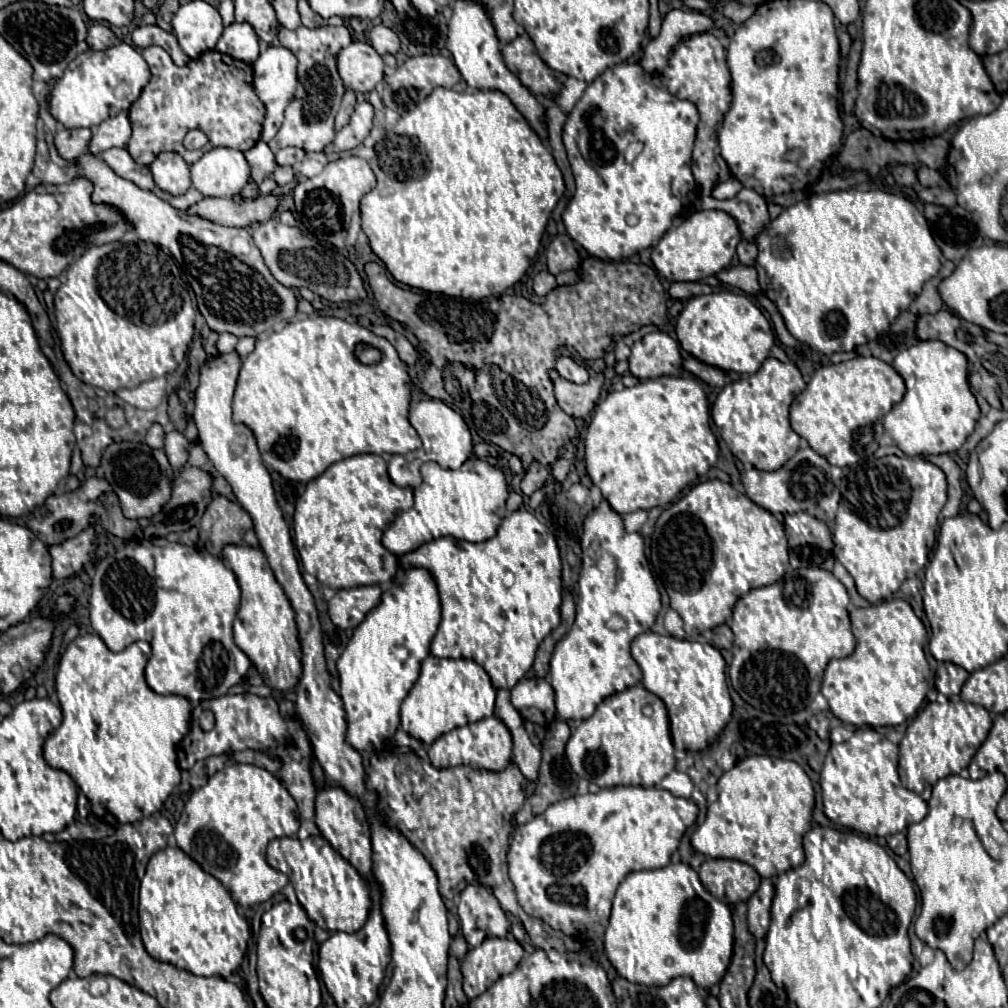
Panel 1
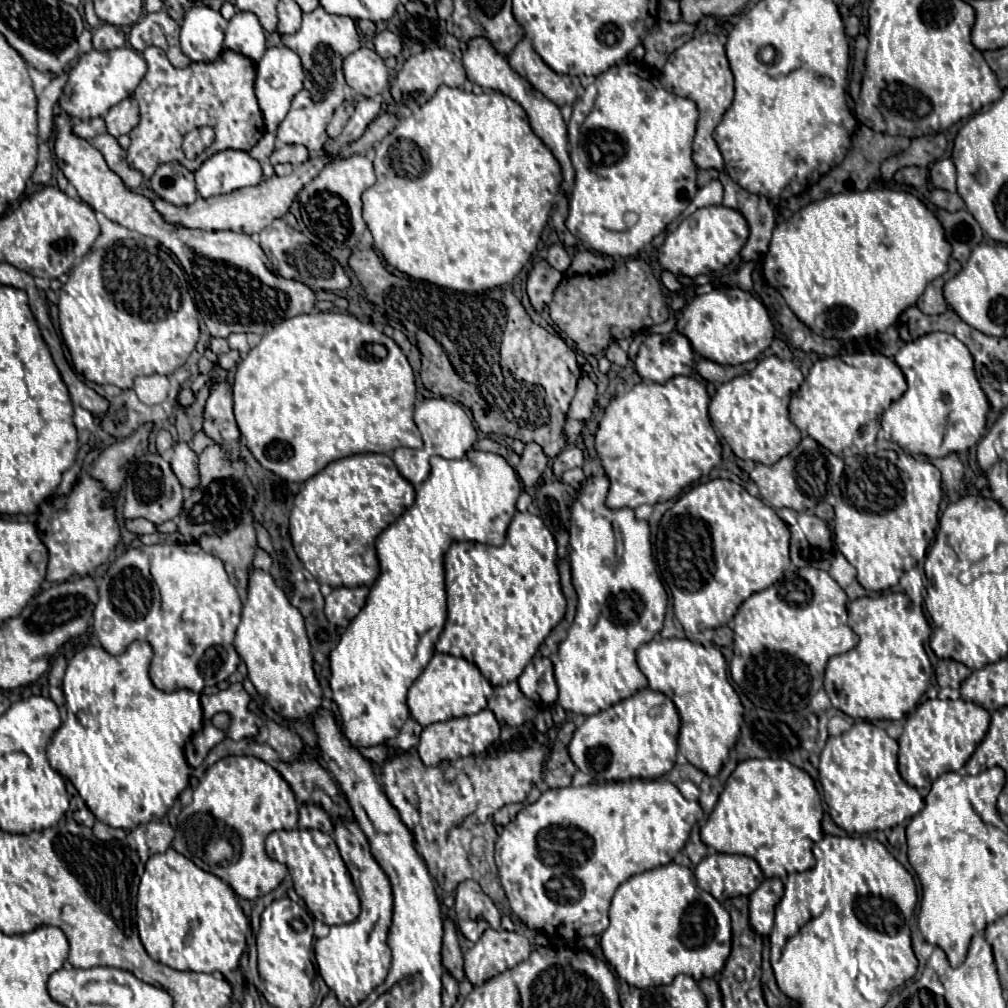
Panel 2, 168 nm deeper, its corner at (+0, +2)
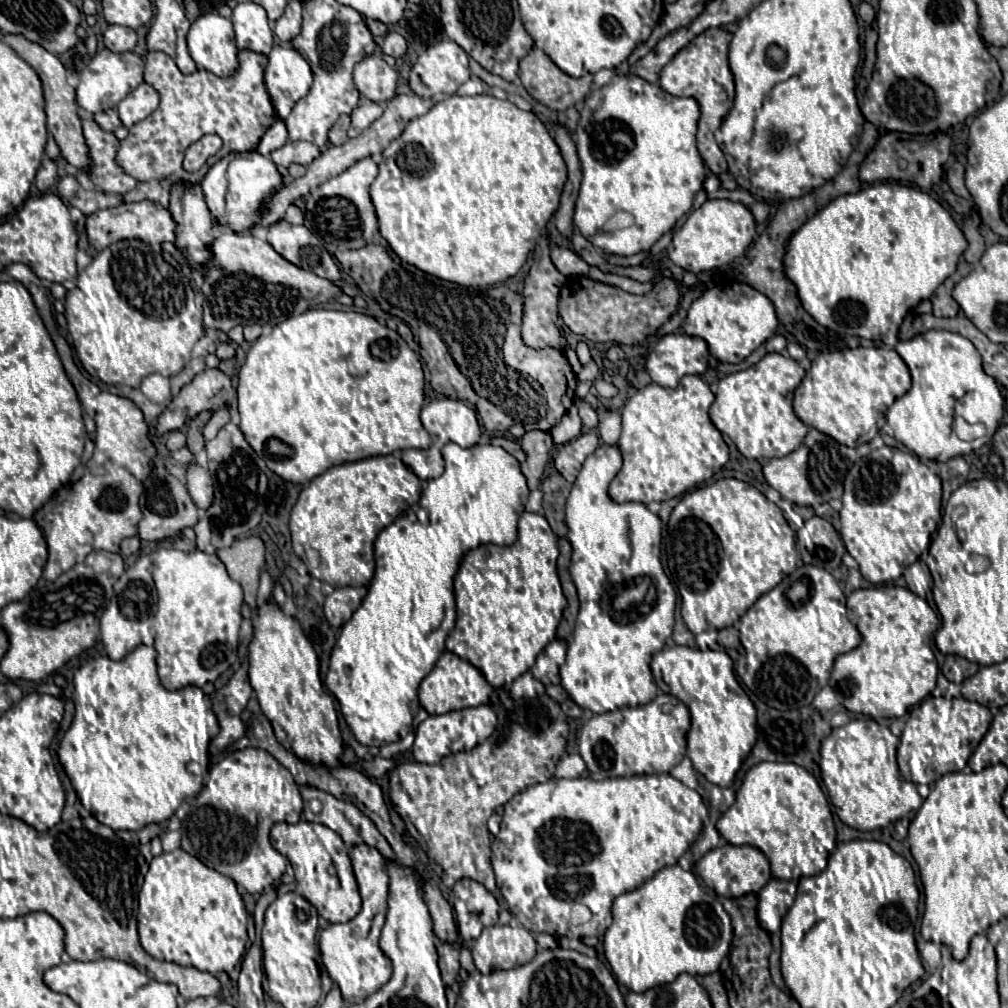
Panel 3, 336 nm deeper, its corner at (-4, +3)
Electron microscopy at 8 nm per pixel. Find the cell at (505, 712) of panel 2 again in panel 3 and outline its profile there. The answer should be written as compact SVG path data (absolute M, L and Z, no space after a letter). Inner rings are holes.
M526 673L526 675L518 677L518 679L512 683L508 695L510 695L512 699L534 699L542 689L544 689L544 687L542 687L536 679L532 679L530 673Z

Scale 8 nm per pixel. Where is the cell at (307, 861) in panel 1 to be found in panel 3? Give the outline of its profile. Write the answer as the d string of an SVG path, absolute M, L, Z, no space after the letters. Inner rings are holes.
M300 821L296 825L276 823L270 832L273 847L287 857L294 869L298 893L308 899L320 917L330 923L346 923L360 913L360 893L352 873L344 841L328 827Z

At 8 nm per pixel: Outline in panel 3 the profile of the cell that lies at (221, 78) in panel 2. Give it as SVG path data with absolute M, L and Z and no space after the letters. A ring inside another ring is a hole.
M154 51L146 55L144 81L158 91L160 105L144 121L130 127L128 137L120 143L118 165L138 181L138 185L124 195L124 201L150 199L168 207L172 183L202 181L210 163L196 173L188 173L182 167L182 159L188 145L206 133L216 133L222 139L220 157L232 151L254 151L258 147L262 135L276 119L276 111L264 87L264 67L268 59L262 53L240 51L238 63L238 69L230 77L218 77L202 67L184 75L166 53Z

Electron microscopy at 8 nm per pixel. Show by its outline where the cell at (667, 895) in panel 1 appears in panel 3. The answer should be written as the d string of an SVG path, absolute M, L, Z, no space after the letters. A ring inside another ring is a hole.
M678 865L660 869L638 889L616 897L612 905L612 918L612 925L604 935L605 959L616 979L629 991L636 993L642 993L654 985L672 983L680 973L698 977L718 972L732 943L730 915L724 911L722 903L716 897L710 897L698 885L698 879L692 871L684 871Z

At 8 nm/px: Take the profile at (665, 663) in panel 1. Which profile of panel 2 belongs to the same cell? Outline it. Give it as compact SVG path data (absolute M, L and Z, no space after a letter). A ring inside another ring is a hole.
M652 640L638 650L638 666L648 678L648 686L668 696L682 718L678 750L692 766L708 776L716 776L728 762L732 746L738 742L744 706L728 682L726 660L718 648L708 652L690 640Z

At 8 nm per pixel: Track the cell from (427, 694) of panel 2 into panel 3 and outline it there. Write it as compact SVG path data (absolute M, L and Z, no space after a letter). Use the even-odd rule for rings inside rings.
M444 651L434 665L434 669L424 677L424 681L418 687L418 697L420 705L430 713L430 715L442 715L450 713L456 709L466 709L466 707L478 707L486 705L494 693L494 687L486 683L484 675L468 661L460 659L458 655Z

